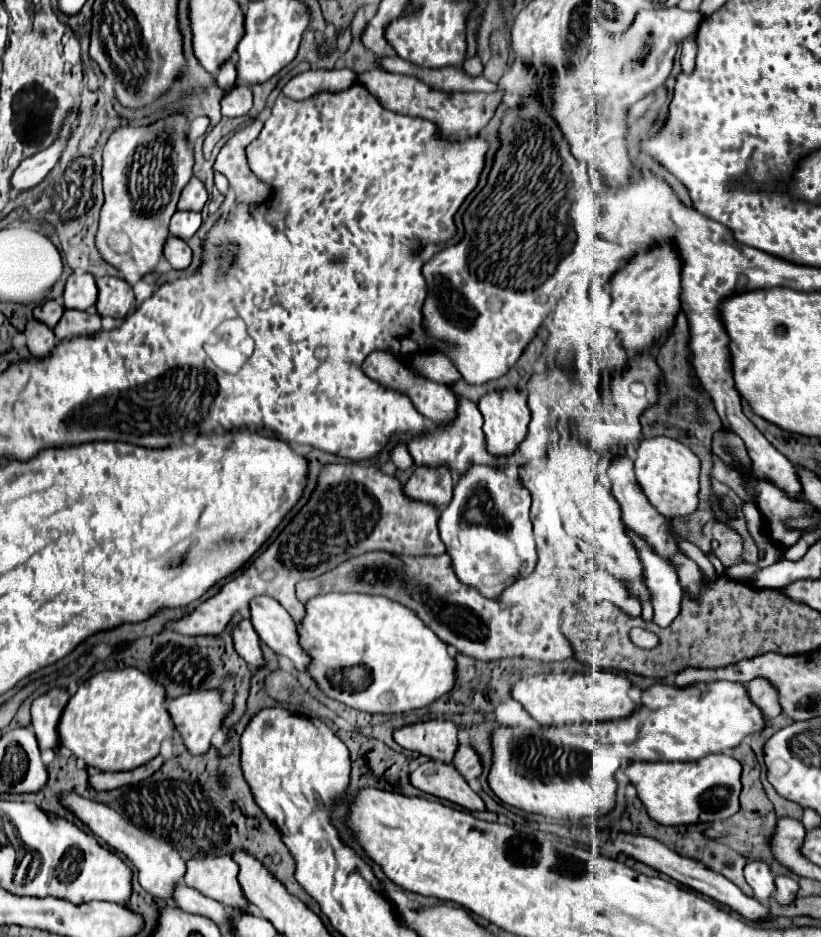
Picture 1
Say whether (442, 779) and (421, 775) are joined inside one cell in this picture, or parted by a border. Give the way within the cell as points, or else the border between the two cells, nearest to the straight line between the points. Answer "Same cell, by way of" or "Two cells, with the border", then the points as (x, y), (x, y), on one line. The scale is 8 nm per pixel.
Same cell, by way of (429, 787)

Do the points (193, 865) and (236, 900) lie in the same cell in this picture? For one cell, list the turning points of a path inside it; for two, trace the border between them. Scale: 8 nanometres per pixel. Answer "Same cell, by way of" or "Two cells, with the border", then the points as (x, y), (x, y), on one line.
Same cell, by way of (215, 878)

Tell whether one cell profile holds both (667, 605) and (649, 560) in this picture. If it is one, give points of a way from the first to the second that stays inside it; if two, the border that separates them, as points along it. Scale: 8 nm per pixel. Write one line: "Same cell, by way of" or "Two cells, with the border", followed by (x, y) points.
Same cell, by way of (668, 584)

